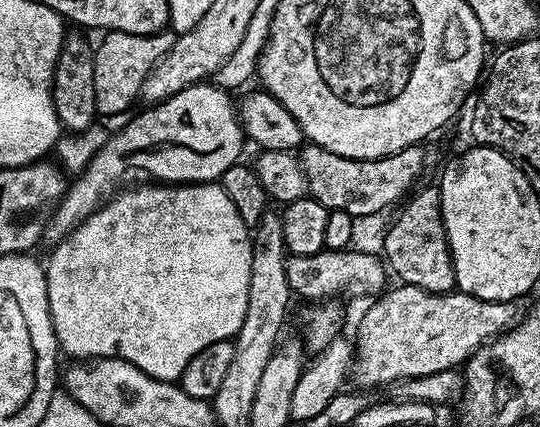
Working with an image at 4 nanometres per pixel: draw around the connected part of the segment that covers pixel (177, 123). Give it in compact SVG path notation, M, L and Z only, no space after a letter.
M203 80L168 100L142 108L146 110L111 133L104 148L67 185L62 203L46 226L45 241L56 244L65 238L131 180L153 180L158 184L218 182L228 168L239 165L244 143L240 110L235 99L233 102L230 98L233 97L227 91Z

